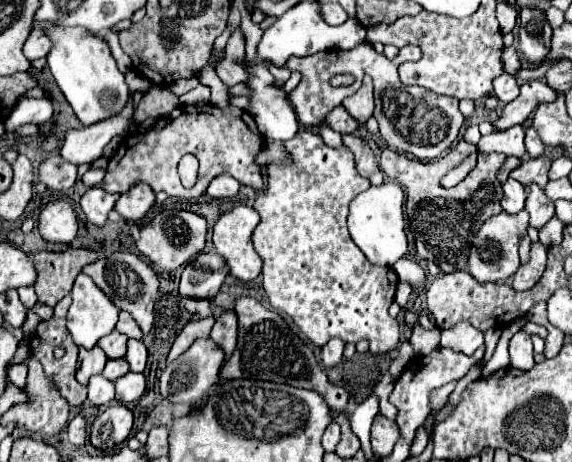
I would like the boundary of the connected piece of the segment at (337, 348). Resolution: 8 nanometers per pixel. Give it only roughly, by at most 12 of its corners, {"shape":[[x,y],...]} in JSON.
{"shape":[[331,338],[321,348],[325,368],[335,366],[343,358],[343,342]]}

